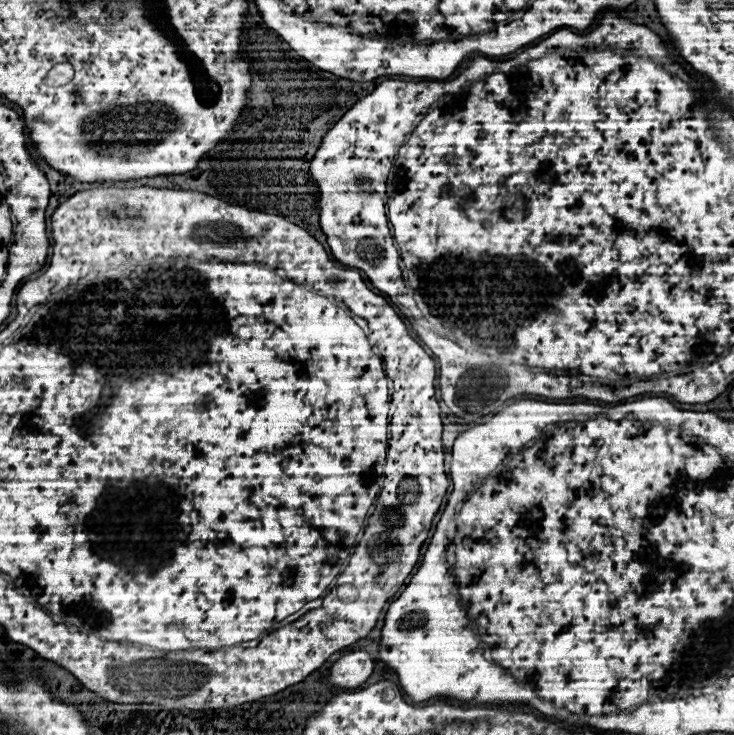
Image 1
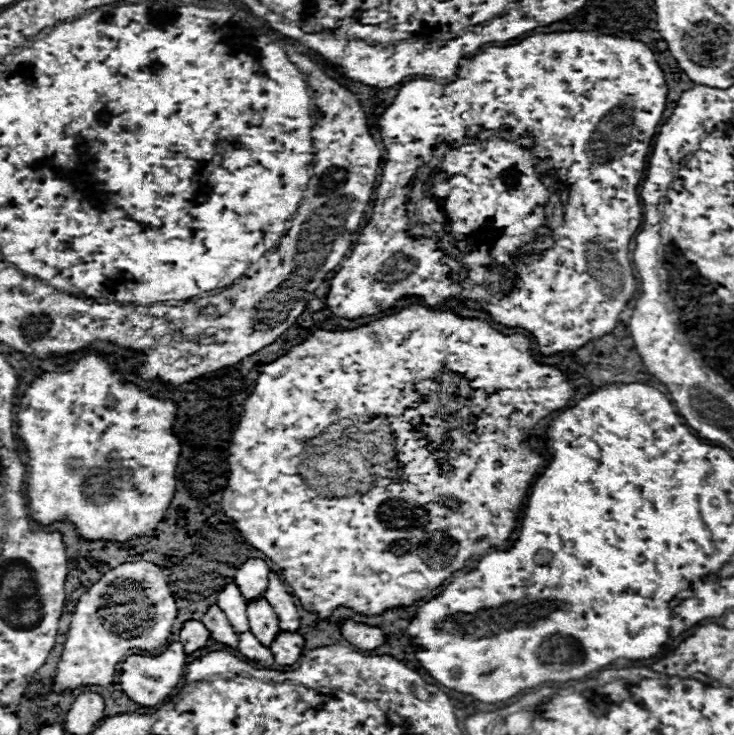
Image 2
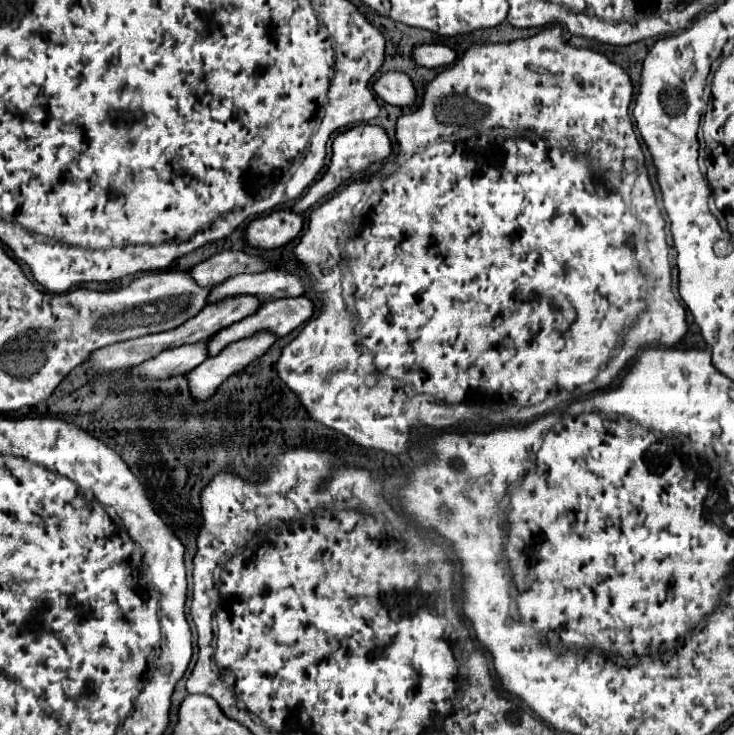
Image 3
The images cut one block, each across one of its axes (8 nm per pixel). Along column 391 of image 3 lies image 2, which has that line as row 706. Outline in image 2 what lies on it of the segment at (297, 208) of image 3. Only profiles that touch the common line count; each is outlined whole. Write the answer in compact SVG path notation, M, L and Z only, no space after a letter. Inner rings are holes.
M172 642L160 656L154 656L154 658L152 656L136 656L136 654L128 656L126 662L122 664L120 686L132 702L136 702L138 706L152 708L172 694L172 690L180 684L180 680L184 676L184 668L186 668L186 652L180 642Z

